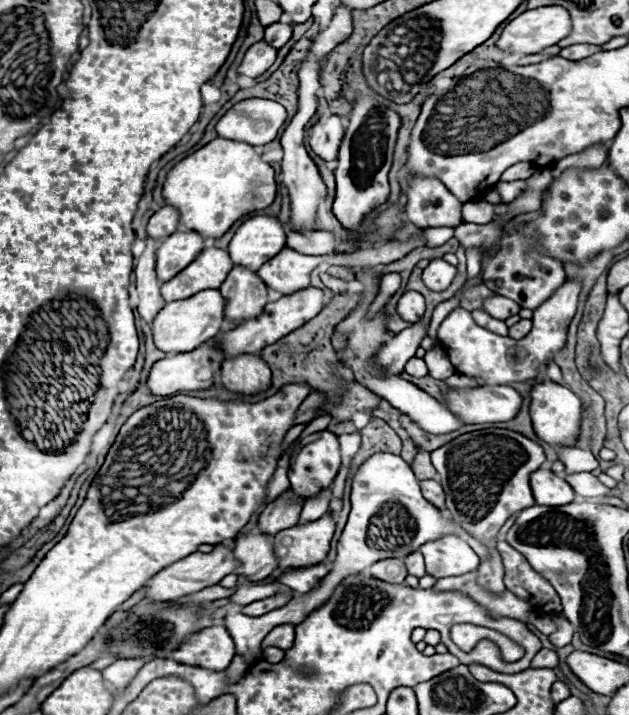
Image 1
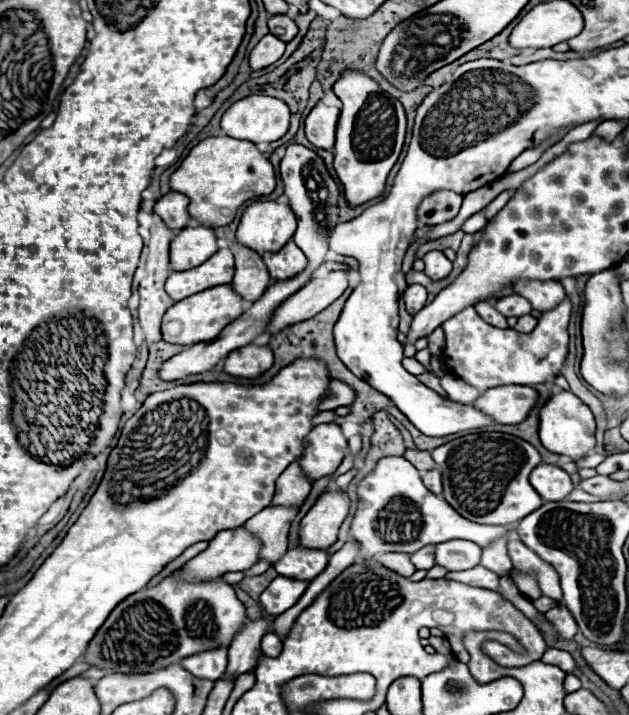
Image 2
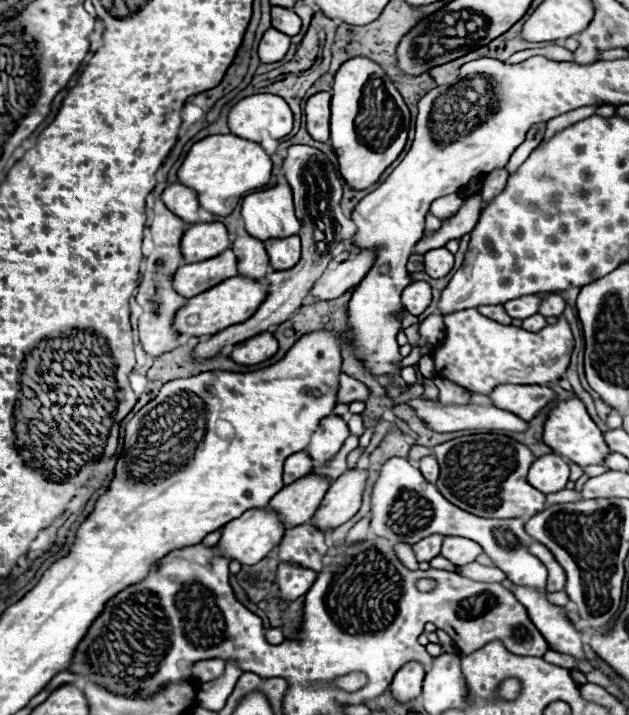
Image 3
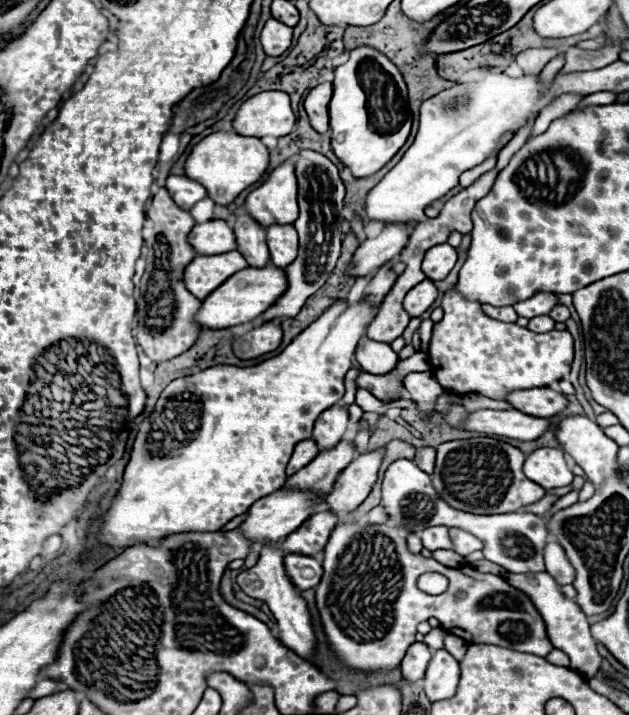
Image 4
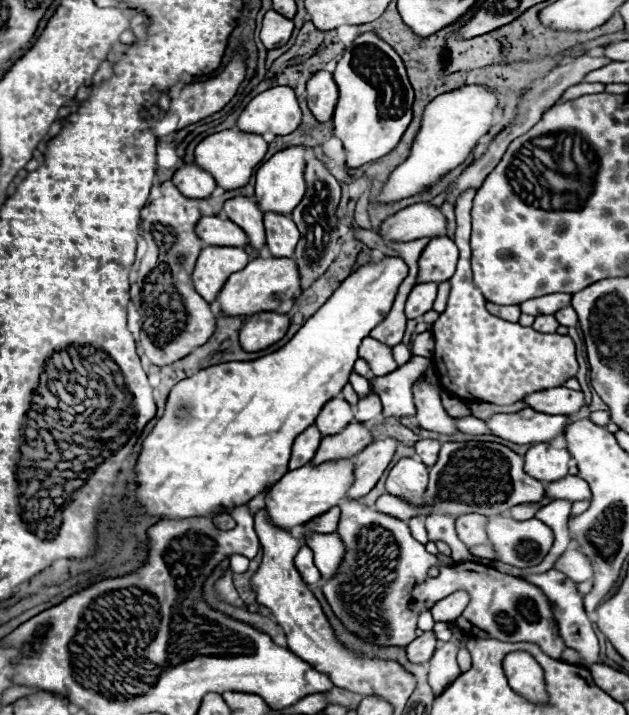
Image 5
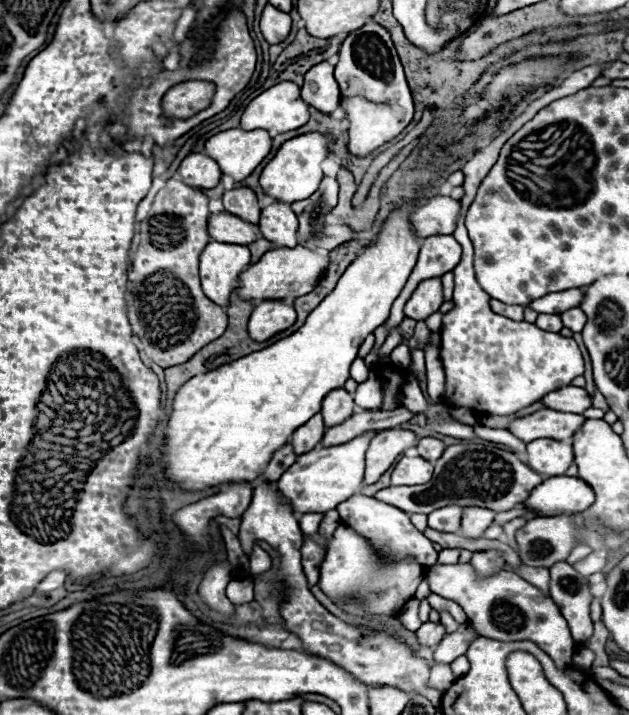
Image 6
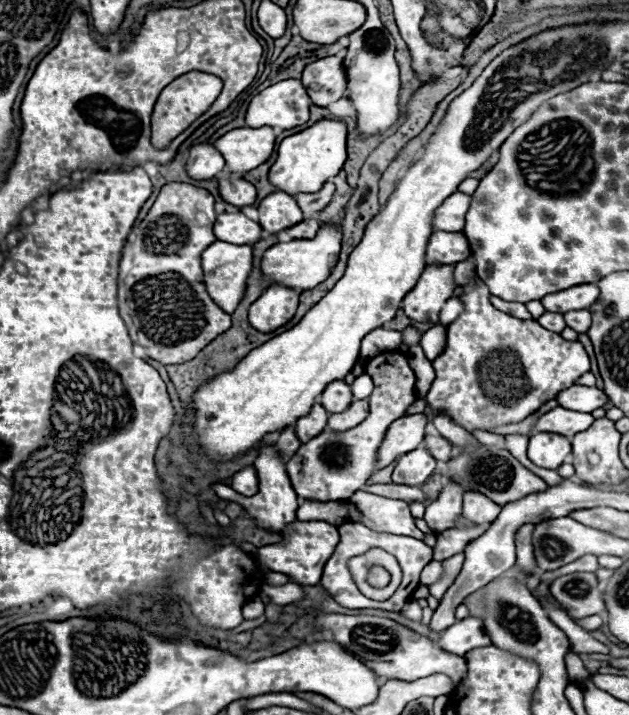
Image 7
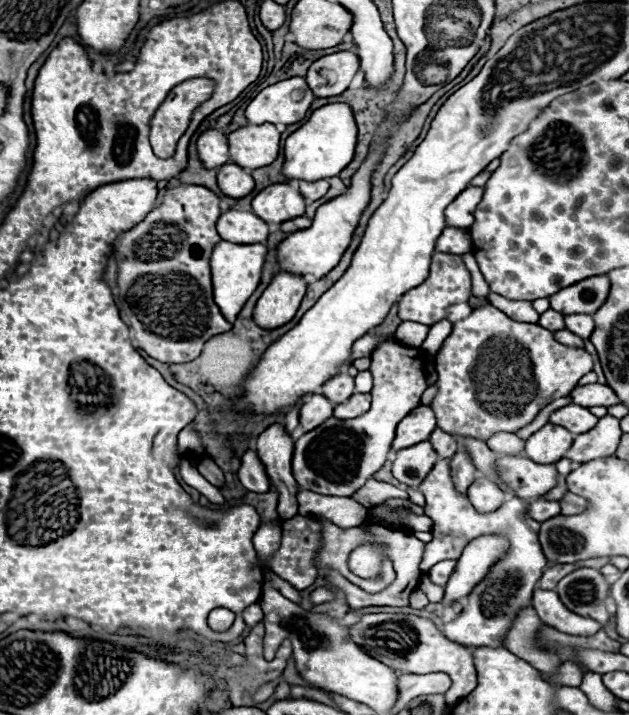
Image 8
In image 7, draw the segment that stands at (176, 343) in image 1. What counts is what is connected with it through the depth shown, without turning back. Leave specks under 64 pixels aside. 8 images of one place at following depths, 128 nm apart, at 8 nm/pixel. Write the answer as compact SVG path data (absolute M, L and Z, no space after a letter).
M332 222L320 226L316 238L312 240L292 240L292 242L278 242L266 250L262 258L262 274L266 280L278 282L282 286L294 290L310 290L310 286L318 286L330 276L330 270L336 266L340 254L340 228Z

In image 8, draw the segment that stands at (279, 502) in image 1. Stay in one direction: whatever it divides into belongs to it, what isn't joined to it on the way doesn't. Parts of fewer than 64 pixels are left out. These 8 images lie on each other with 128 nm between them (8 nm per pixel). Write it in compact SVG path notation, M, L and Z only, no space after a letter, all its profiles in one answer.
M314 394L300 410L300 424L306 432L314 430L314 426L320 426L330 418L334 412L334 404L328 398L322 398L322 394Z

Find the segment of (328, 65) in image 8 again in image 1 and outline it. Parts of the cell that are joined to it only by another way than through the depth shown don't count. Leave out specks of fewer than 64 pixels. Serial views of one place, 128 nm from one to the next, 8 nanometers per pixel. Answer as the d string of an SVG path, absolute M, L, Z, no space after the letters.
M332 114L326 120L318 120L310 128L310 146L312 146L312 150L330 164L336 164L338 146L340 146L342 134L344 134L344 124L346 124L346 120L342 116Z

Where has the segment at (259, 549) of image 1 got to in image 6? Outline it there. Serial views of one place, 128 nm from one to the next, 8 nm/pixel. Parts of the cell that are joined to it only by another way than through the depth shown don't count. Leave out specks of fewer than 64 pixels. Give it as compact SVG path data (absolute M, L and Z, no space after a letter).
M396 408L392 412L382 412L382 410L358 410L354 412L350 418L346 418L346 422L338 424L338 426L330 426L324 432L324 438L320 440L322 446L336 446L336 444L344 444L350 442L352 438L360 436L366 430L386 430L386 428L394 428L398 424L408 422L414 416L414 412L406 410L406 408Z

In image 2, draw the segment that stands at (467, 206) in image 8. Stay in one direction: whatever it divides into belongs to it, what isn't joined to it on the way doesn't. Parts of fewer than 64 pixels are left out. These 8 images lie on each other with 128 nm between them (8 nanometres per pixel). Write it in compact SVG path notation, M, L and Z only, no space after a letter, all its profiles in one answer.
M334 270L326 278L310 280L302 290L292 294L282 306L276 308L266 334L276 334L286 326L312 318L314 314L330 306L330 302L340 298L348 288L348 274L350 270Z

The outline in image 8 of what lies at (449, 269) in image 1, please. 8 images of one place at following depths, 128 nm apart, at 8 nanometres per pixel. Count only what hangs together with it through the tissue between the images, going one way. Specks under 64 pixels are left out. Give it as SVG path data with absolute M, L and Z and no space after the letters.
M446 226L436 242L436 252L448 254L466 254L472 250L472 238L466 228L452 228Z

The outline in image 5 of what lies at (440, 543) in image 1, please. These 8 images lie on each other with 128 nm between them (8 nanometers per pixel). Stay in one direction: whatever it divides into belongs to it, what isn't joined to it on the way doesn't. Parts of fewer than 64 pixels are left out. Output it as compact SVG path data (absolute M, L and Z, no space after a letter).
M464 514L464 516L456 518L456 532L458 532L460 540L468 548L472 548L476 544L488 542L486 522L488 522L488 518L482 514Z

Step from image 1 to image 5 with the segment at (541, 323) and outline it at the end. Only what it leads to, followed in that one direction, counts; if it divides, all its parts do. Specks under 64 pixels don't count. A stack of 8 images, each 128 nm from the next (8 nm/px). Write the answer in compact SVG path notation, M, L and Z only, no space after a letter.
M464 190L456 198L456 234L454 242L460 250L456 274L450 278L452 290L446 310L434 322L434 366L444 390L464 398L498 406L510 406L538 390L564 386L578 372L576 348L570 336L544 334L516 322L506 322L486 310L486 298L472 284L470 268L470 208L476 190Z

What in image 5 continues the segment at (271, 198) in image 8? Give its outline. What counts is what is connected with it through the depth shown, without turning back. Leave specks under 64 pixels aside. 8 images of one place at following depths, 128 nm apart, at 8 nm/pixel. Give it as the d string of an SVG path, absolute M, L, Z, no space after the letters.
M266 212L264 214L264 226L266 226L266 244L276 258L290 258L294 254L294 248L298 244L300 232L290 216Z

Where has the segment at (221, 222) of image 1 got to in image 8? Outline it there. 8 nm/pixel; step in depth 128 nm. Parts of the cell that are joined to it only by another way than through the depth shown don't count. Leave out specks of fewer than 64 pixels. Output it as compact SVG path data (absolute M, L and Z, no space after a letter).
M274 124L242 126L228 134L230 158L244 170L256 170L272 164L280 152L280 132Z

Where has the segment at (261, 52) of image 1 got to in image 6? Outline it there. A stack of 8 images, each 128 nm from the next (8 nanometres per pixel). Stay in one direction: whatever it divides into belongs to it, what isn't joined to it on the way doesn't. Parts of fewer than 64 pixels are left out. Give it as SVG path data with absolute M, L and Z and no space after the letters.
M266 4L264 12L262 12L262 20L260 20L260 30L266 38L268 44L280 44L286 40L286 36L290 34L290 14Z

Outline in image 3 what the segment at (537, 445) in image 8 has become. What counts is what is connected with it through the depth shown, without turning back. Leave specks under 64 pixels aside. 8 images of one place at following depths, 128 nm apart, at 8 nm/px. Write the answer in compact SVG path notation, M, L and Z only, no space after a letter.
M544 454L530 464L528 482L544 494L564 490L568 482L570 466L558 454Z

